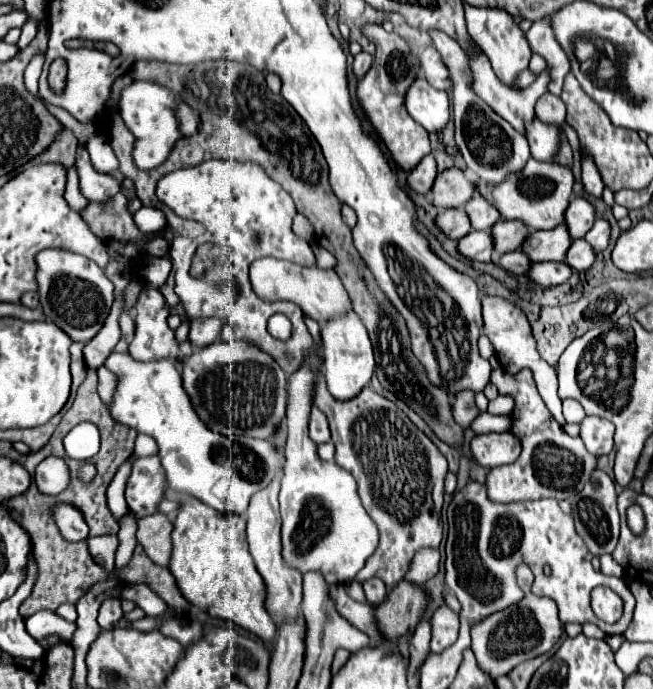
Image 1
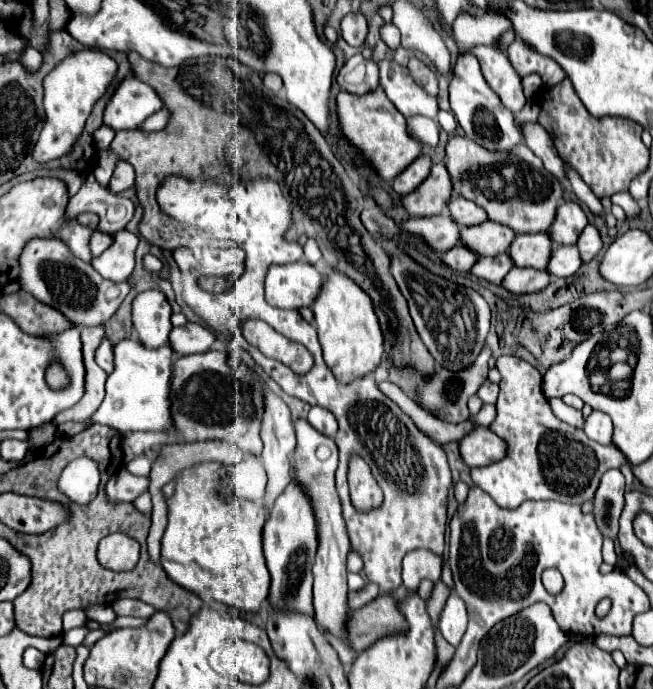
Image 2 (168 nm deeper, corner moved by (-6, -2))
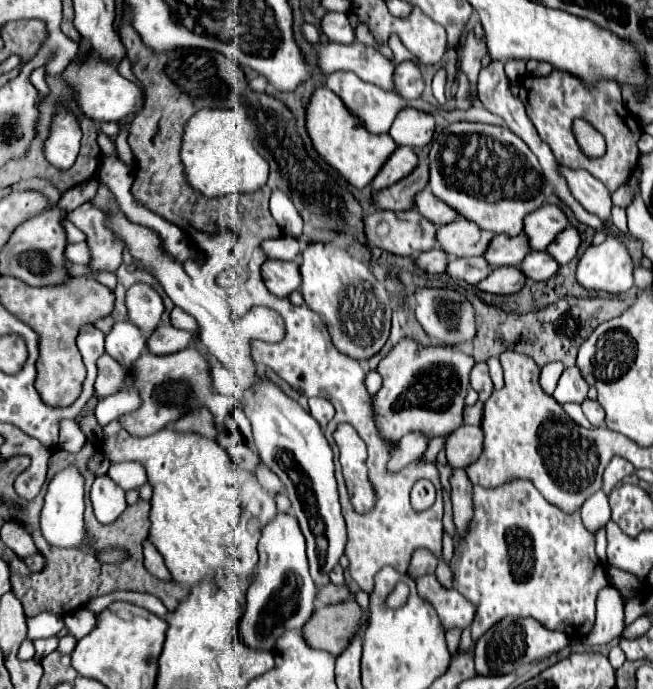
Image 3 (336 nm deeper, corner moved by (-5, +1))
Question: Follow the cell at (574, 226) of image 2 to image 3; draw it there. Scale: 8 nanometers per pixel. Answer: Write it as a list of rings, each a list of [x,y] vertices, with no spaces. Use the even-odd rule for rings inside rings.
[[[543,204],[539,210],[531,212],[523,224],[523,234],[527,236],[531,250],[545,250],[547,244],[567,228],[567,218],[555,204]]]

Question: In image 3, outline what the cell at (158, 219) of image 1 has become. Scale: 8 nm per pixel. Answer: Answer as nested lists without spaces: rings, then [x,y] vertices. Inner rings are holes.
[[[79,242],[79,244],[67,244],[65,258],[69,258],[75,264],[87,264],[91,260],[91,254],[89,254],[87,244],[85,242]]]

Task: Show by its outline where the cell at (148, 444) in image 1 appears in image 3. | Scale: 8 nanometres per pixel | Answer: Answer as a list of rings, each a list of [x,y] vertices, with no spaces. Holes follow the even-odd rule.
[[[121,462],[121,464],[111,464],[107,476],[111,480],[115,480],[115,484],[119,484],[125,492],[141,488],[145,484],[145,470],[141,464],[137,462]]]

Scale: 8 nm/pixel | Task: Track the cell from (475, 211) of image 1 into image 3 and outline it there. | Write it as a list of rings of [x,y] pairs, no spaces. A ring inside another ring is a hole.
[[[423,188],[423,192],[419,192],[419,196],[415,196],[415,208],[421,216],[425,216],[427,220],[431,220],[437,226],[449,224],[453,222],[459,214],[449,208],[447,204],[443,204],[441,200],[437,200],[429,188]]]

